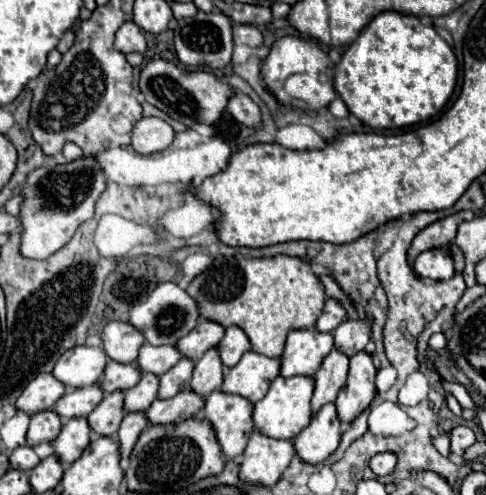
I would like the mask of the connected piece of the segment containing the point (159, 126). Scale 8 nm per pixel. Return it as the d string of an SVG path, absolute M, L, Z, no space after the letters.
M142 118L132 132L132 148L138 154L156 154L166 150L174 140L174 130L160 118Z

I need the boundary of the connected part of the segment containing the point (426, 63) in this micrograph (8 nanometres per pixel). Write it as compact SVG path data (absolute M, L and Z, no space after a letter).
M378 14L346 48L334 70L334 88L348 110L372 128L406 128L436 116L458 80L458 60L448 42L416 16Z

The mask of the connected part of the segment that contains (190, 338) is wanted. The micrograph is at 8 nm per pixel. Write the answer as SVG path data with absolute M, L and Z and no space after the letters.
M200 320L188 336L180 338L176 348L180 350L182 356L190 358L192 362L198 362L206 350L218 346L222 336L224 336L224 328L220 324L210 320Z

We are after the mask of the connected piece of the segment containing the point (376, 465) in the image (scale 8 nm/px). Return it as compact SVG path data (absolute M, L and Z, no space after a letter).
M384 452L384 454L376 454L372 460L370 460L370 468L376 476L386 476L394 470L396 466L396 454L392 452Z

